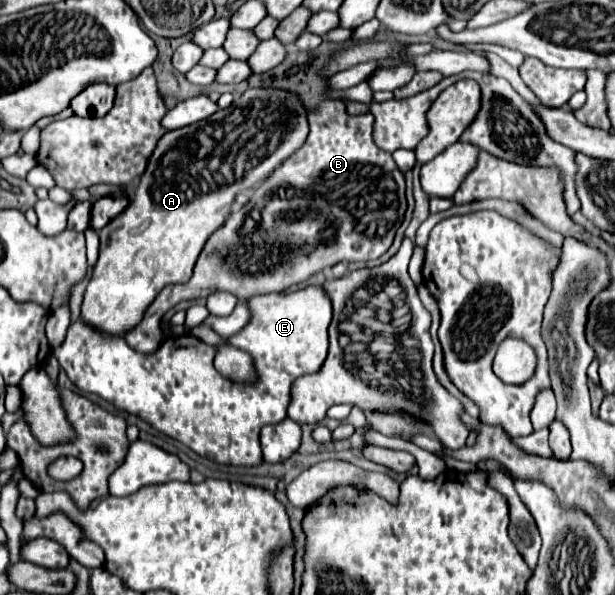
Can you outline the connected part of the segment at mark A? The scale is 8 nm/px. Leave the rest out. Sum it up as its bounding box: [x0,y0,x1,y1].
[81,87,309,333]

